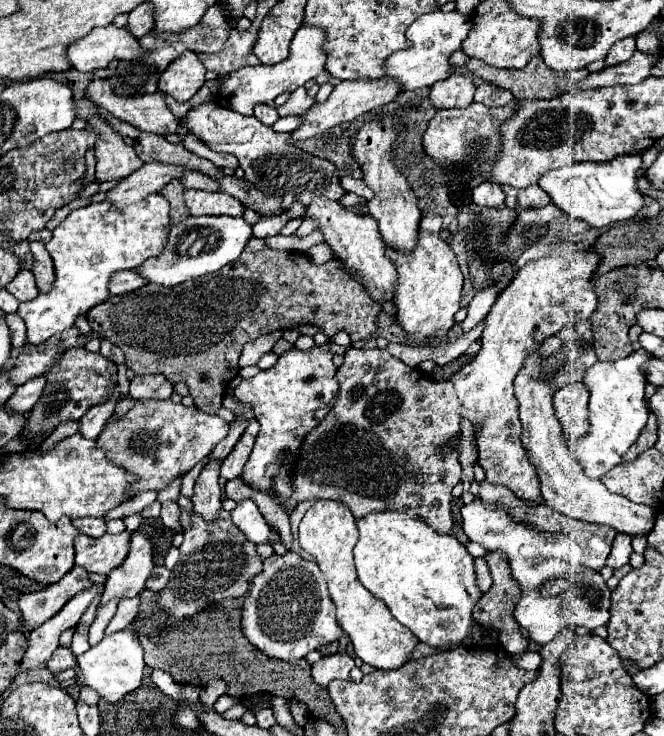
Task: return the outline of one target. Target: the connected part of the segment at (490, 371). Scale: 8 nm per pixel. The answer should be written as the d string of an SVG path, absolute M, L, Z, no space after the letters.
M560 240L560 252L558 254L548 254L538 260L528 262L524 268L518 270L516 278L512 284L498 296L496 304L486 316L484 330L482 330L482 350L478 356L466 364L462 370L458 370L452 376L452 384L458 392L458 400L462 404L462 414L474 424L480 426L478 432L478 464L486 472L486 480L492 484L500 484L510 488L516 498L528 500L534 504L542 502L540 494L540 482L536 468L526 458L524 446L520 442L520 432L522 424L518 418L518 400L514 396L514 378L524 366L524 360L528 354L532 354L548 336L554 336L560 328L574 324L578 320L590 318L590 314L596 308L596 294L592 290L592 276L596 272L596 266L600 262L600 254L594 252L592 248L582 248L570 240Z

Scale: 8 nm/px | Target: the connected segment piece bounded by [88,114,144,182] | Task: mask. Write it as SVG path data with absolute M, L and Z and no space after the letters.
M92 114L88 120L88 128L96 128L100 132L100 140L96 142L96 180L120 180L138 170L144 162L138 158L134 148L122 140L122 136L104 120L100 114Z

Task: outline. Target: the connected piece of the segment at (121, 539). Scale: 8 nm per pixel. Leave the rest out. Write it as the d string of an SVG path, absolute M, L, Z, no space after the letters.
M124 530L116 536L104 534L102 538L90 538L84 534L78 534L74 540L76 548L76 564L86 568L88 572L108 574L110 570L118 568L130 550L130 538L132 532Z

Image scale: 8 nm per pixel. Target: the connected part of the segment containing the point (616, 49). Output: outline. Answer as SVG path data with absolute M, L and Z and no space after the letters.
M624 38L624 40L618 40L608 56L606 56L606 66L616 66L616 64L622 64L624 60L628 60L636 50L636 38Z

